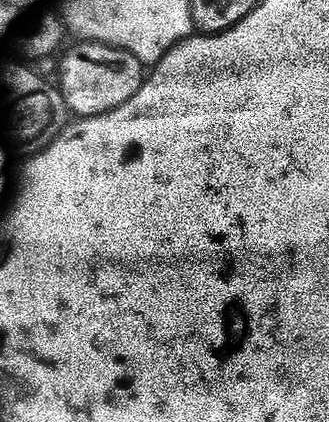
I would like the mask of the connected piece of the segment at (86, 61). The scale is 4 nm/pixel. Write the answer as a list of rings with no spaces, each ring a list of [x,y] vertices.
[[[81,41],[60,62],[60,82],[58,89],[64,95],[64,105],[77,119],[97,118],[103,114],[114,112],[114,108],[122,108],[126,100],[130,100],[142,88],[146,77],[145,63],[139,62],[130,52],[107,46],[101,42]]]

